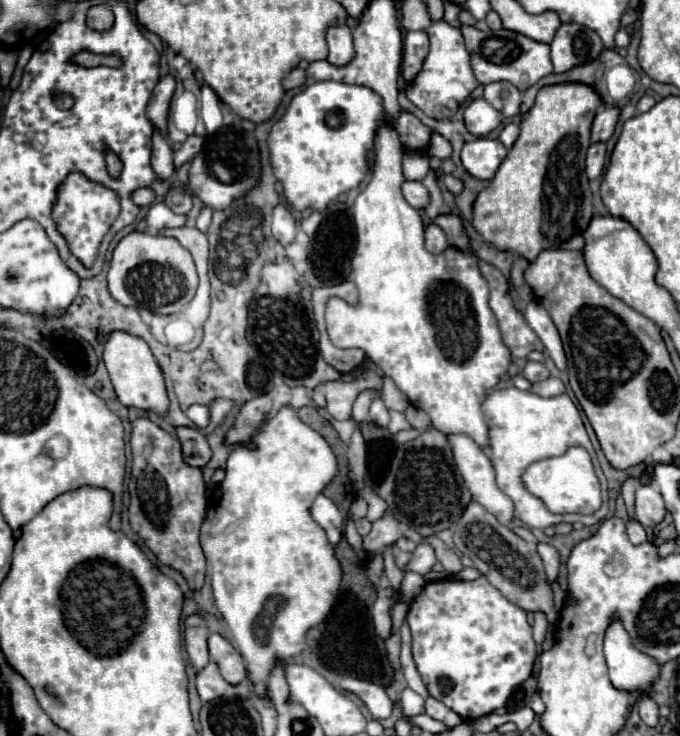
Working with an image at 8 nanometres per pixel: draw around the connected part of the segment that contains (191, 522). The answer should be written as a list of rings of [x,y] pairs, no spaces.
[[[137,418],[131,432],[131,480],[129,524],[145,546],[165,566],[183,574],[189,588],[199,592],[205,584],[205,554],[199,546],[199,528],[207,508],[207,484],[201,468],[185,464],[181,444],[147,418]]]

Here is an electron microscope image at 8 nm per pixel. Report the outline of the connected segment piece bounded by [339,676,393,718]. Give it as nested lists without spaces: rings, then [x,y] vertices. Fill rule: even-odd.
[[[345,676],[345,678],[341,678],[339,686],[343,690],[347,690],[347,692],[357,694],[365,702],[365,706],[369,708],[369,712],[375,718],[391,716],[393,702],[391,702],[391,698],[387,696],[387,692],[385,692],[385,688],[381,684],[373,684],[369,680],[357,680],[357,678]]]

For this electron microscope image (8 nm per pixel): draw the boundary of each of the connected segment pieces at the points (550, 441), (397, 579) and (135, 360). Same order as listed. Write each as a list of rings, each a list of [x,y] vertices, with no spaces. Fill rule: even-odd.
[[[501,388],[501,390],[491,392],[483,400],[481,410],[483,410],[485,422],[489,426],[489,448],[491,448],[489,456],[491,456],[495,474],[497,474],[497,486],[499,486],[501,492],[505,492],[513,500],[515,516],[523,524],[527,524],[529,528],[545,530],[547,526],[557,524],[557,522],[569,522],[569,524],[581,522],[585,526],[595,526],[601,520],[605,520],[605,516],[609,512],[605,476],[601,478],[603,506],[591,516],[585,516],[585,514],[551,514],[541,504],[541,500],[537,500],[533,494],[529,494],[525,490],[523,482],[519,480],[523,470],[529,464],[533,464],[537,460],[543,460],[543,458],[549,458],[549,456],[561,456],[569,446],[583,446],[585,450],[589,450],[589,454],[593,456],[593,460],[597,464],[597,472],[601,470],[599,462],[597,462],[597,456],[595,456],[595,450],[589,442],[587,430],[583,426],[583,420],[579,416],[573,400],[567,394],[561,394],[561,396],[555,396],[555,398],[541,398],[533,392],[521,392],[517,388]]]
[[[385,548],[385,550],[383,550],[383,558],[385,558],[385,574],[387,574],[387,578],[389,578],[391,586],[393,586],[393,590],[397,590],[399,584],[401,584],[401,580],[403,580],[403,572],[395,566],[391,548]]]
[[[113,332],[109,336],[109,340],[105,342],[103,360],[105,360],[105,366],[109,370],[115,394],[117,394],[119,402],[125,408],[155,410],[161,416],[167,414],[169,398],[167,398],[167,390],[165,390],[161,368],[159,368],[157,360],[153,358],[149,346],[141,338],[125,334],[125,332]]]

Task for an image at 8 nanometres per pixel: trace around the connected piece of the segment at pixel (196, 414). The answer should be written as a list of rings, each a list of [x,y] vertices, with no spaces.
[[[193,404],[187,408],[185,412],[189,416],[189,420],[197,426],[197,428],[205,428],[207,422],[209,422],[209,408],[207,406],[199,406],[199,404]]]

